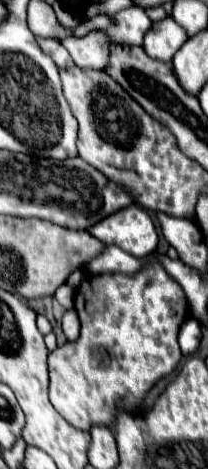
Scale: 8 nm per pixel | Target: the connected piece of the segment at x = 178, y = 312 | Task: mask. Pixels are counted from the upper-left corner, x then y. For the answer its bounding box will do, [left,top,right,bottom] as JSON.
[48,258,190,430]

